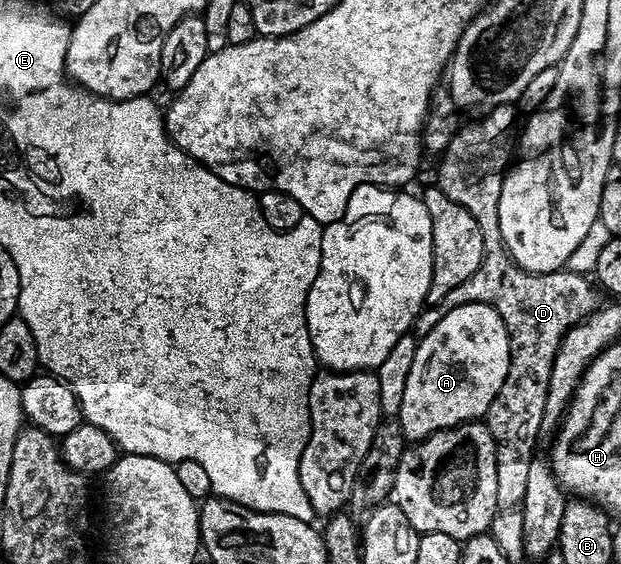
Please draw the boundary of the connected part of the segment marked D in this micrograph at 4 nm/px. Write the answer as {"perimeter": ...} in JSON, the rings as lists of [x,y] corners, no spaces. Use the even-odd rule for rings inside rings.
{"perimeter":[[[504,104],[495,106],[495,110],[483,116],[470,119],[470,124],[462,123],[453,133],[445,151],[440,153],[441,165],[437,168],[436,187],[441,188],[443,194],[451,198],[451,202],[459,202],[459,206],[463,206],[463,210],[475,218],[483,234],[483,262],[479,262],[479,270],[475,270],[467,282],[455,286],[447,298],[438,304],[429,304],[422,310],[412,327],[418,337],[426,336],[439,322],[439,318],[460,304],[491,306],[499,318],[503,318],[503,326],[507,326],[507,378],[503,386],[499,386],[499,394],[495,394],[495,402],[491,402],[489,413],[483,417],[497,447],[495,498],[501,510],[516,509],[527,491],[527,474],[535,458],[536,452],[533,451],[537,448],[537,435],[543,432],[541,423],[547,406],[547,390],[555,354],[567,330],[571,330],[581,320],[586,320],[599,307],[598,289],[588,275],[568,270],[544,274],[524,272],[505,249],[503,234],[499,234],[499,194],[515,152],[515,129],[518,127],[516,111],[518,109],[513,104]]]}

